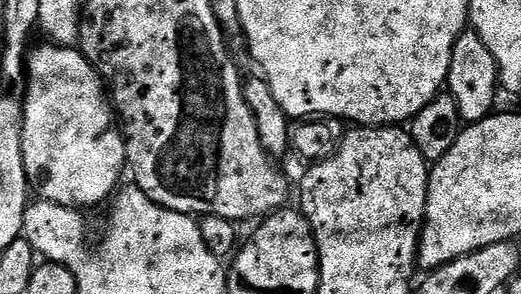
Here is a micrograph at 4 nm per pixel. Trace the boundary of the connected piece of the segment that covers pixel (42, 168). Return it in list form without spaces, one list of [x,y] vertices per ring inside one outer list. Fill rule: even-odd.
[[[46,45],[47,46],[39,46],[36,50],[34,47],[25,59],[25,87],[27,86],[27,94],[24,93],[22,95],[23,127],[21,128],[21,152],[23,153],[23,164],[25,166],[25,172],[27,173],[28,187],[30,187],[34,193],[36,190],[36,192],[39,193],[36,195],[38,195],[42,201],[61,204],[62,206],[84,208],[83,206],[95,206],[98,202],[105,201],[104,203],[106,203],[108,199],[116,193],[117,187],[120,185],[119,177],[125,174],[125,167],[127,166],[127,146],[123,143],[123,135],[120,127],[113,117],[113,110],[109,105],[109,98],[105,93],[105,87],[99,75],[95,73],[94,68],[89,64],[89,60],[85,57],[82,50],[69,46]]]

